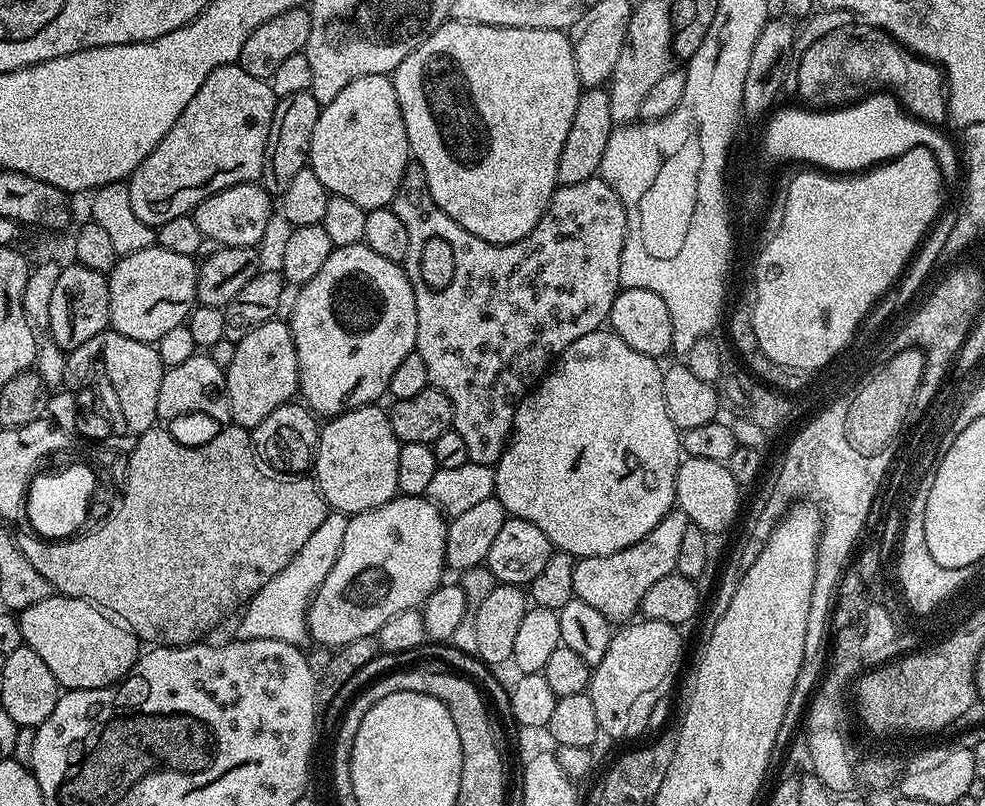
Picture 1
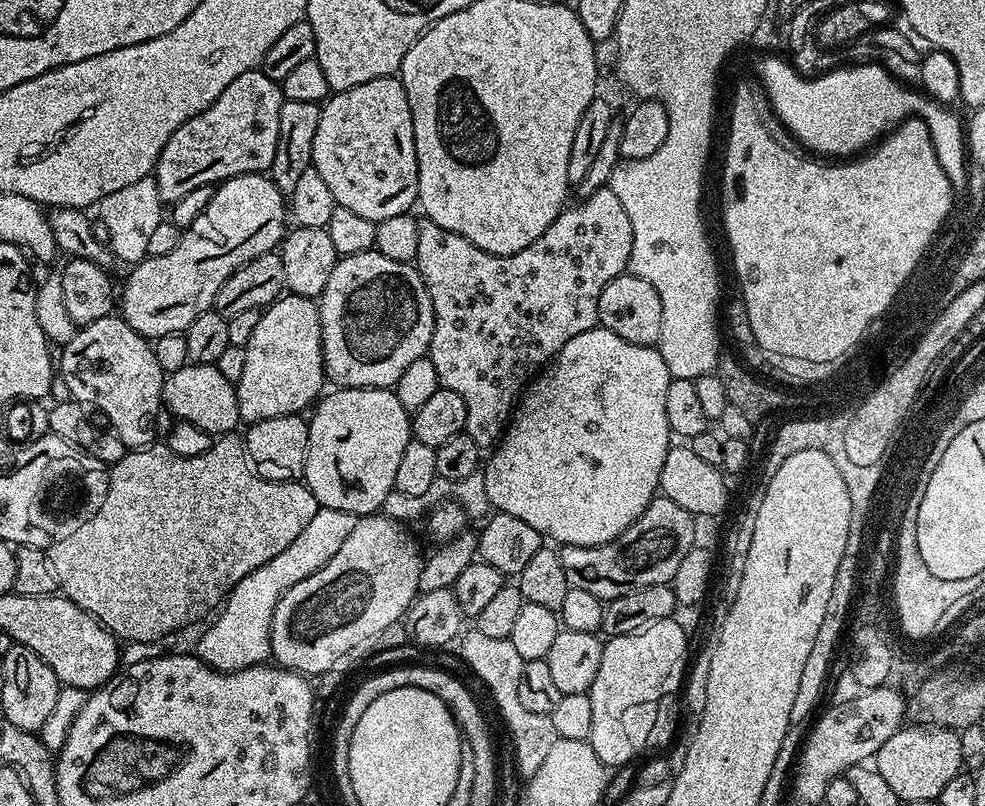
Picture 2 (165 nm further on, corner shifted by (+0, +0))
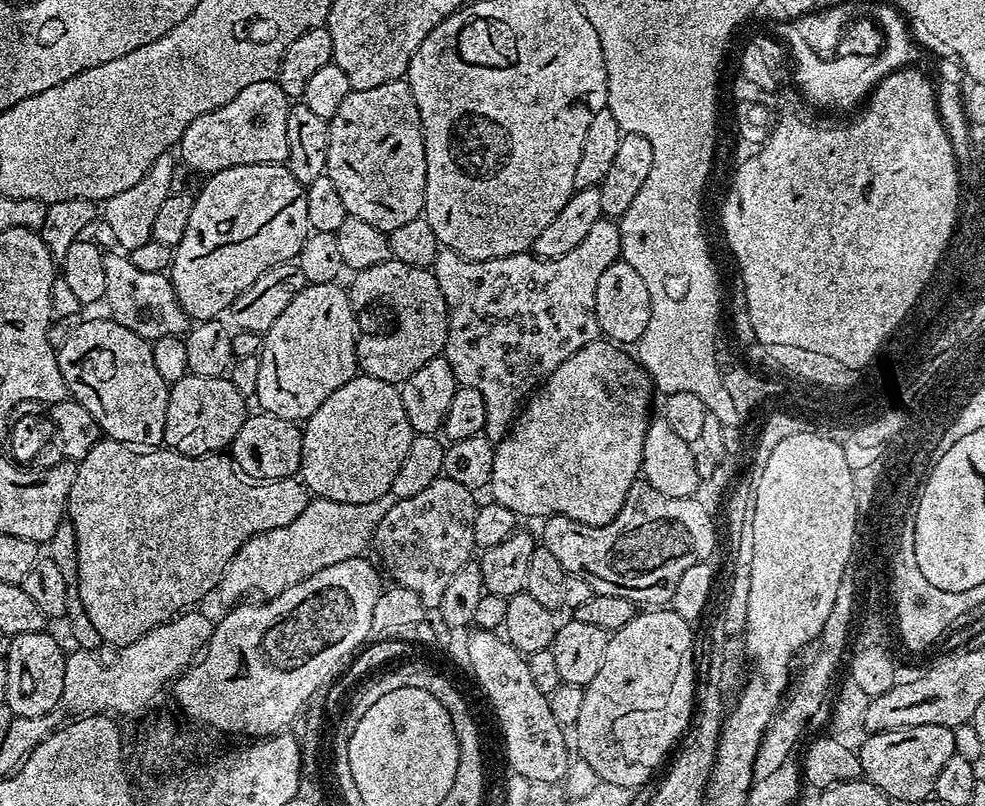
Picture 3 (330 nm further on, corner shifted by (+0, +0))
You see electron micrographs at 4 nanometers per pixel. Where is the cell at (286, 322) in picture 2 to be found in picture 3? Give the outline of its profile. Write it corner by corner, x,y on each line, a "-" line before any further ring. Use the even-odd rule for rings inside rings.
336,282
330,284
305,283
304,289
298,294
294,294
294,302
290,302
290,306
286,306
286,310
282,310
282,314
278,314
274,326
270,326
270,330
263,333
258,353
260,358
258,362
258,390
254,397
255,403
260,403
258,405
259,411
269,412
278,418
303,422
312,417
314,410
318,410
318,406
322,406
322,402
326,402
326,398
330,398
330,394
334,394
334,390
338,390
338,386
346,386
346,382
350,382
358,375
358,365
356,363
356,319
352,313
347,291
343,287
339,288
338,285
339,283

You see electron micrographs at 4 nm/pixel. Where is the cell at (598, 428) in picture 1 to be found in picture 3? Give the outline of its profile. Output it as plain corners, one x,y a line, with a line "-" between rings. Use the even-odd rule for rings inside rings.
597,338
582,346
578,354
570,354
535,389
508,435
496,444
490,485
495,503
514,510
520,518
565,516
590,526
608,524
619,514
644,466
644,439
650,423
648,403
654,397
648,373
640,367
635,355
627,356
624,352
627,351
621,345

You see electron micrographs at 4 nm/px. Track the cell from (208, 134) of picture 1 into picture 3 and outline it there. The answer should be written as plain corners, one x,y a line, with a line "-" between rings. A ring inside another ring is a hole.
275,80
253,82
246,90
238,90
226,106
194,118
182,134
178,156
188,168
211,174
230,166
254,166
255,164
282,164
288,159
286,150
286,114
290,97
281,90

